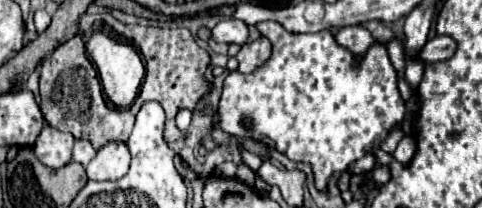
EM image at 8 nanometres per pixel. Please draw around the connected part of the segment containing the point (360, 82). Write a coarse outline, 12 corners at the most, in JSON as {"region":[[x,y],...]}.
{"region":[[256,23],[270,59],[232,71],[228,135],[314,169],[374,151],[406,103],[388,49]]}

